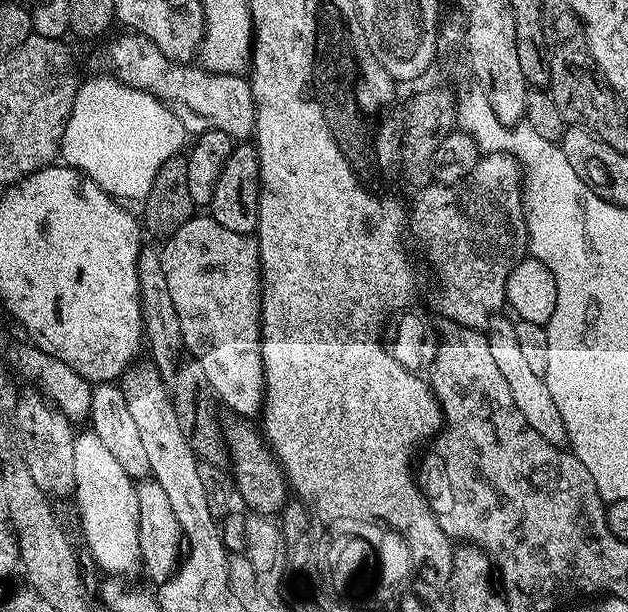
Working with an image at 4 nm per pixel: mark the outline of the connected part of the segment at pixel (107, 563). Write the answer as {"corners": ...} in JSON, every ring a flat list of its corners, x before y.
{"corners":[[92,428,79,433,75,437,76,444,76,468,74,469,74,494,78,498,78,512,82,516,82,534,86,537,86,546,90,549,90,554,94,557,94,562,100,569,106,570,110,576,127,576,143,569,142,548,140,546,140,500,138,499,138,486,135,479,120,468,120,463,116,461,116,456,108,452,96,436]]}

